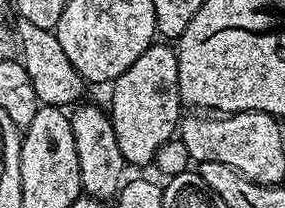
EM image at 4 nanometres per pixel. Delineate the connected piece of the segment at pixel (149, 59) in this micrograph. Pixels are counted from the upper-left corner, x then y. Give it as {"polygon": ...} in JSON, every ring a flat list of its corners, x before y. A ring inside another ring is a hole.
{"polygon":[[166,42,151,44,144,50,144,54,140,54,140,58,136,58,136,62,132,62,132,66,128,66,128,70,124,70,124,74,113,81,110,90,108,115,112,126,118,124,122,116,130,116,130,120,126,120,126,128,118,128,116,131,116,138,122,144,120,154,126,152,126,148,134,148,134,156,130,156,127,165,149,165,158,148,175,135,176,125,180,120,178,111,183,111,184,108,178,96,177,51],[146,128,154,128,154,132,146,132],[142,148,146,148,146,156,138,156]]}

